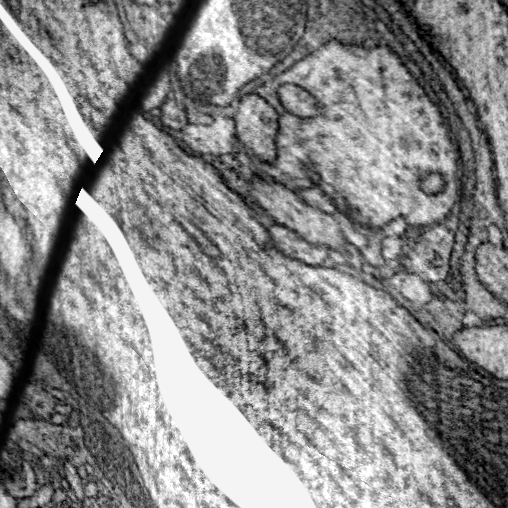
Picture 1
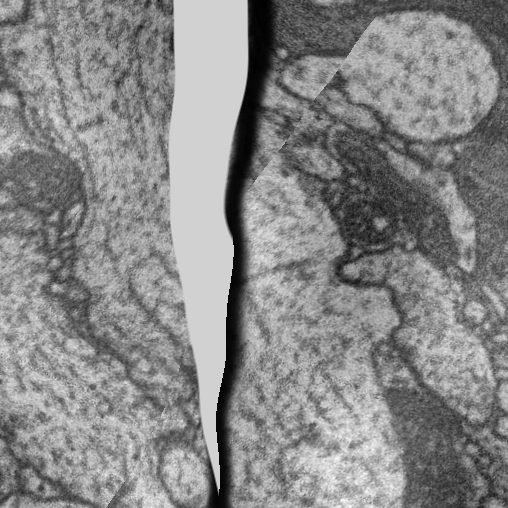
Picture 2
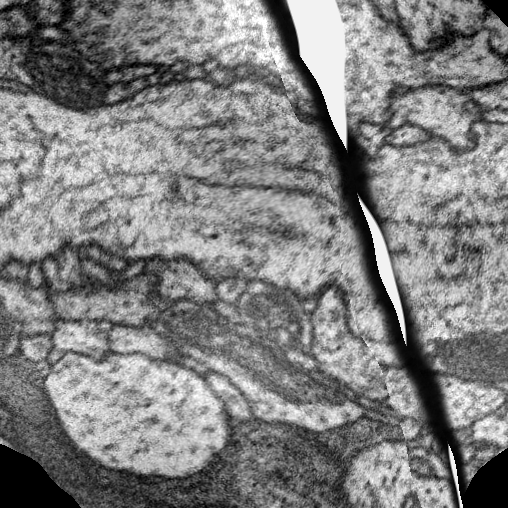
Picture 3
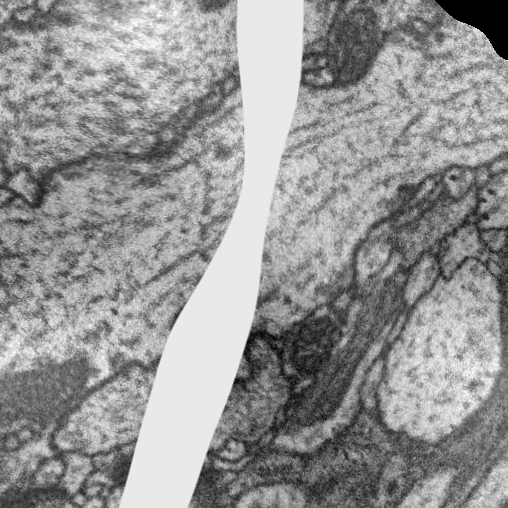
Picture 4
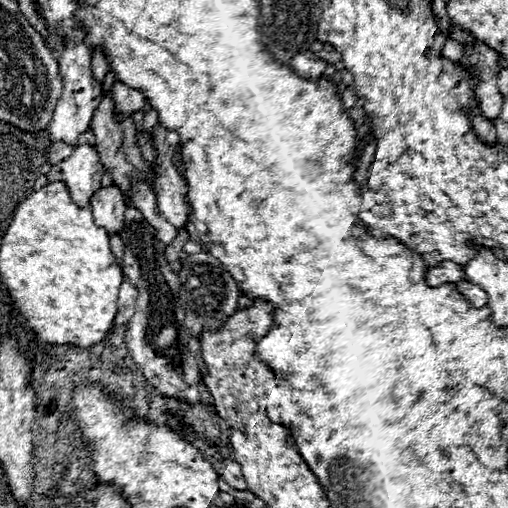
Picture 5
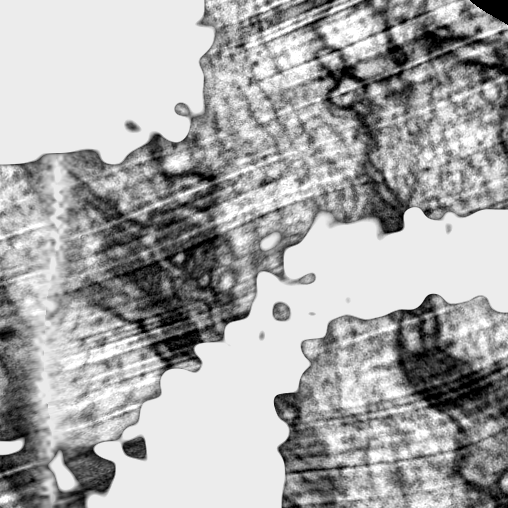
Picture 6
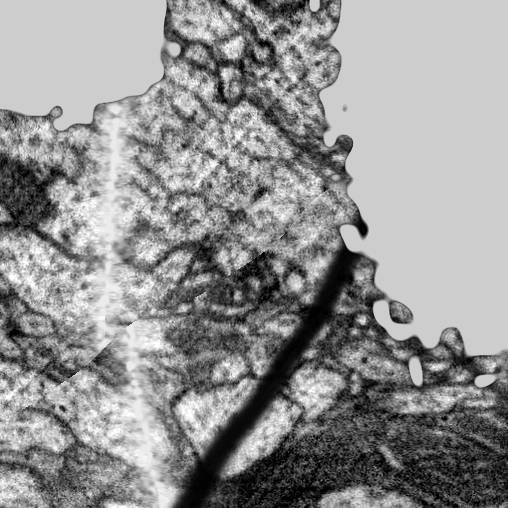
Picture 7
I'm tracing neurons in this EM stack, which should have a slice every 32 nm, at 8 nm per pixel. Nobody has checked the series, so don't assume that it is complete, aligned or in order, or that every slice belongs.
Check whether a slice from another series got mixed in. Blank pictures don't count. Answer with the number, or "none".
1

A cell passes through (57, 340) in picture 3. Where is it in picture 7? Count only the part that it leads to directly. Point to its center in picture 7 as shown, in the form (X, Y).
(314, 386)

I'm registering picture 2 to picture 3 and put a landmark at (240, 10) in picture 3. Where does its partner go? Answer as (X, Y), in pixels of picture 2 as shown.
(9, 333)

